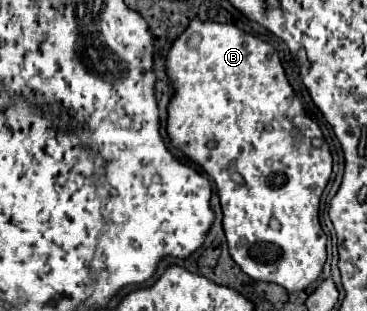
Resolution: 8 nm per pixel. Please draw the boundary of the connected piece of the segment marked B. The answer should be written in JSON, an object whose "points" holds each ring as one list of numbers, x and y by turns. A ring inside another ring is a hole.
{"points":[[193,19,189,23,189,27,173,41,167,57,165,57,165,71,167,71,167,77,169,77,169,83,173,87,173,97,167,105,167,135,169,135,169,141,175,149,179,149,183,155,187,155,193,163,197,163,217,185,217,193,219,193,219,201,221,201,221,211,223,211,223,231,225,231,225,237,227,237,227,247,229,247,229,255,233,257,233,261,241,267,243,273,247,273,251,279,257,279,257,281,271,281,271,283,277,283,281,287,285,287,289,293,295,293,295,291,305,291,311,283,315,283,323,271,323,265,327,261,327,235,323,233,321,229,321,223,319,223,319,201,321,201,321,193,325,191,325,185,331,177,331,153,329,153,329,147,313,147,311,139,319,139,321,137,321,129,315,121,311,121,307,115,305,115,305,109,301,105,301,101,295,97,287,77,285,77,285,71,283,71,283,65,277,57,277,51,253,37,253,35,247,35,245,31,237,29,237,26,233,23,219,23,214,21,199,21,199,19],[191,33,199,33,201,35,201,43,195,47,195,49,189,49,187,47,187,39]]}

